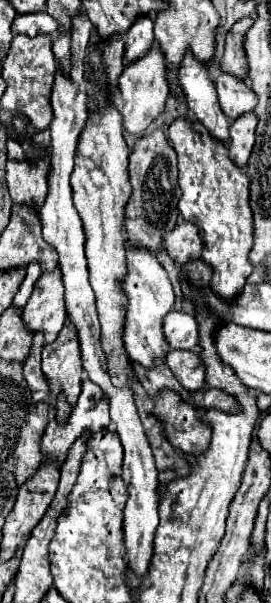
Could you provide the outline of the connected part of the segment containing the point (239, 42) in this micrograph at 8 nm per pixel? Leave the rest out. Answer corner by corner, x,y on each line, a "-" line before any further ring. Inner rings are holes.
251,17
239,19
231,31
227,33
227,43
225,43
225,55
221,59
221,71
235,75
237,79
245,81
247,79
247,57
245,57
245,33
253,25

